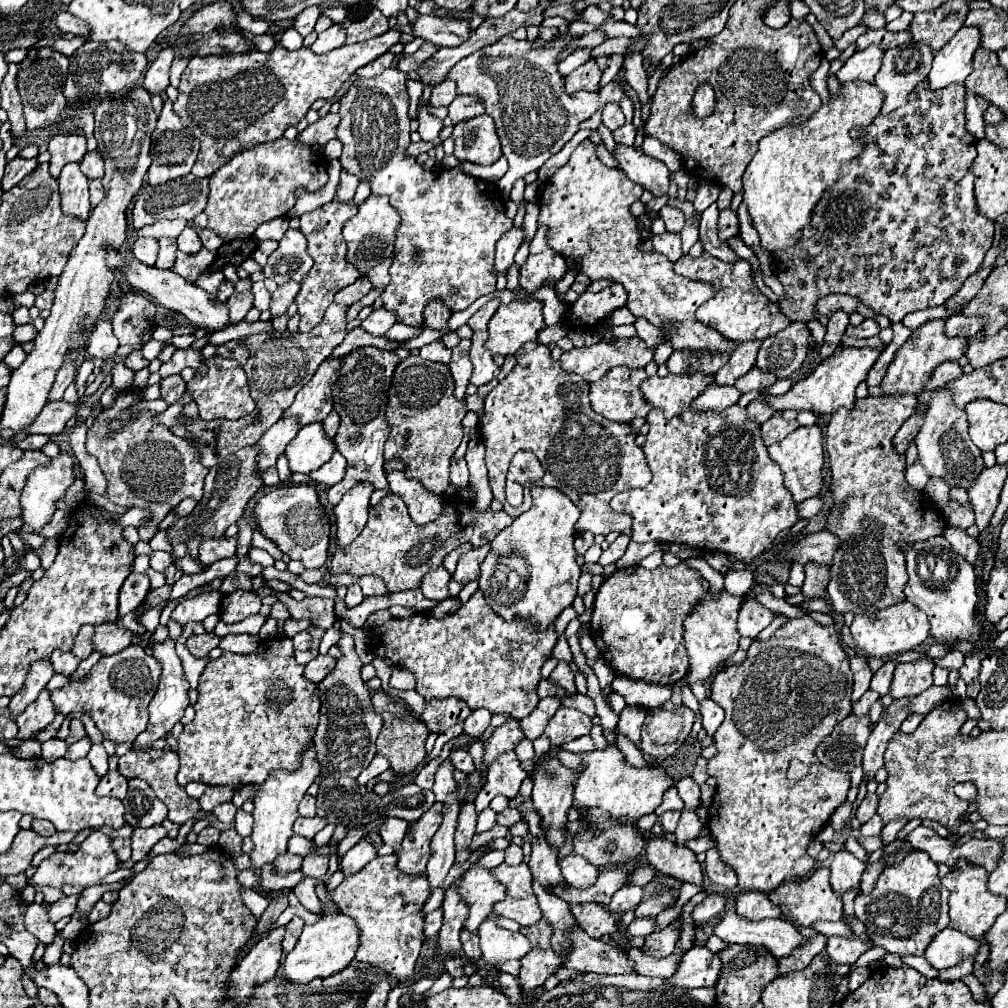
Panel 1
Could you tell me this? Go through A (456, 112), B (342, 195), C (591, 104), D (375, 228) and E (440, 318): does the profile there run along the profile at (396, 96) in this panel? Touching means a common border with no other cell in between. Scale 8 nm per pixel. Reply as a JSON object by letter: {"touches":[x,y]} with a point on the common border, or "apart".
{"A":"apart","B":{"touches":[352,174]},"C":{"touches":[499,193]},"D":{"touches":[397,212]},"E":{"touches":[430,301]}}

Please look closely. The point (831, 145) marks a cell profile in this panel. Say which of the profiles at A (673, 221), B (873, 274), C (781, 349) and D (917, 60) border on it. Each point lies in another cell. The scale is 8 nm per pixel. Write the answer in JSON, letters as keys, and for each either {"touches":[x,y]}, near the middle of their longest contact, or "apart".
{"A":"apart","B":{"touches":[820,198]},"C":"apart","D":{"touches":[884,95]}}

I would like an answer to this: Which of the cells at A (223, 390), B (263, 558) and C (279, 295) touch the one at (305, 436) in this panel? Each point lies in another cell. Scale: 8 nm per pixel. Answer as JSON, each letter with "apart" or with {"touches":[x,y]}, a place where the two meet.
{"A":"apart","B":"apart","C":"apart"}

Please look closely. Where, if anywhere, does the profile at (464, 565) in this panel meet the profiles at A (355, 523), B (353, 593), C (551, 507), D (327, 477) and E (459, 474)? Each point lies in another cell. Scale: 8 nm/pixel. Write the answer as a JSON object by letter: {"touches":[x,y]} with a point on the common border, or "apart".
{"A":"apart","B":"apart","C":{"touches":[483,560]},"D":"apart","E":"apart"}

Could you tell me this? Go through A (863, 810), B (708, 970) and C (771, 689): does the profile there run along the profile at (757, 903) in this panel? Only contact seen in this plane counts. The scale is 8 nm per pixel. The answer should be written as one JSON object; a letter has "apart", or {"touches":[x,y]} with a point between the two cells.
{"A":"apart","B":"apart","C":{"touches":[755,890]}}

